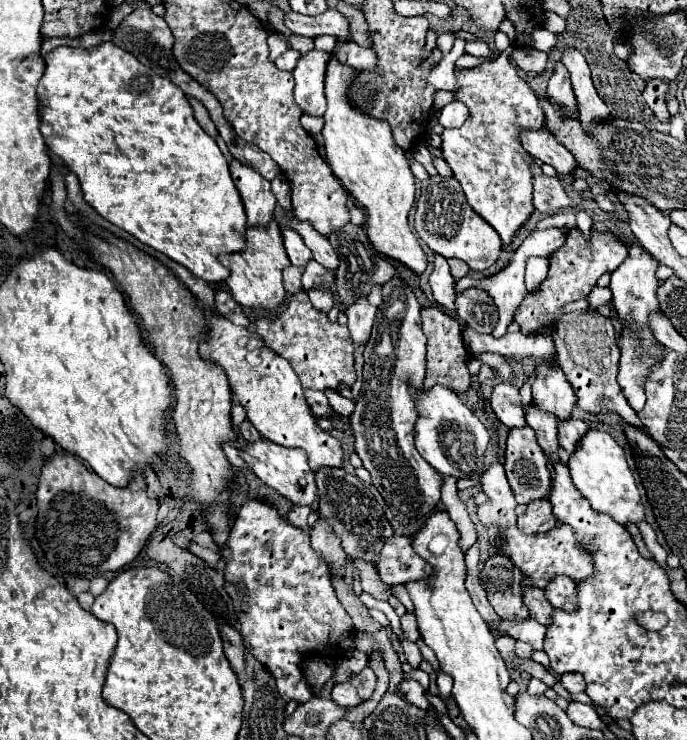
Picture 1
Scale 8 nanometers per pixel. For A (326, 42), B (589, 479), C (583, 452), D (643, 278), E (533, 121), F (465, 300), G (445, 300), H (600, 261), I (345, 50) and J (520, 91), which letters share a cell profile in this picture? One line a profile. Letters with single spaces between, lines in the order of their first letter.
A
B C
D
E J
F
G
H
I

